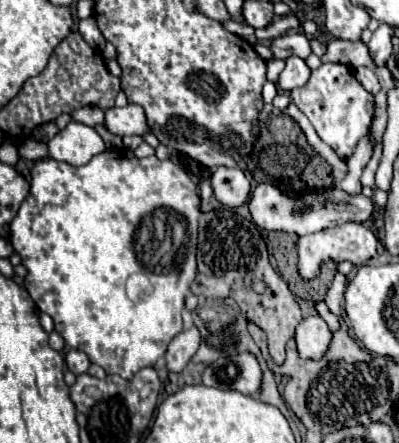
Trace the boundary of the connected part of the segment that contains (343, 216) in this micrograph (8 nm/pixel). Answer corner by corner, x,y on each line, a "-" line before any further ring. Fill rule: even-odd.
257,184
257,188
251,192
251,198
249,198
249,212
253,216
253,222
259,228
295,232
295,234
303,236
303,234
313,234
313,232
319,232
319,230
325,230
331,226
339,226
345,222
357,222
357,224
367,222
373,218
375,204
371,198
365,198
363,194
349,196
339,188
305,192
297,198
291,198
273,184

